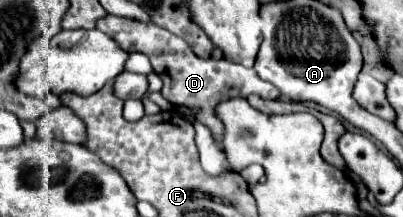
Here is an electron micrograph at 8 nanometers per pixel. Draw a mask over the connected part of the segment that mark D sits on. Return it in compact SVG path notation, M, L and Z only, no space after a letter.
M106 16L98 22L98 30L108 34L122 50L136 50L136 52L142 52L144 56L148 56L154 72L164 82L162 96L166 100L170 100L172 104L182 104L186 108L194 108L196 120L210 128L212 138L218 146L222 146L222 138L224 138L224 124L216 116L216 106L220 102L226 102L234 96L250 96L250 94L260 94L262 98L280 98L280 92L276 90L276 86L258 78L258 74L252 68L244 68L244 66L228 62L224 58L222 60L198 58L182 38L170 34L168 30L164 30L152 22L142 24L142 22L132 22L130 18Z

